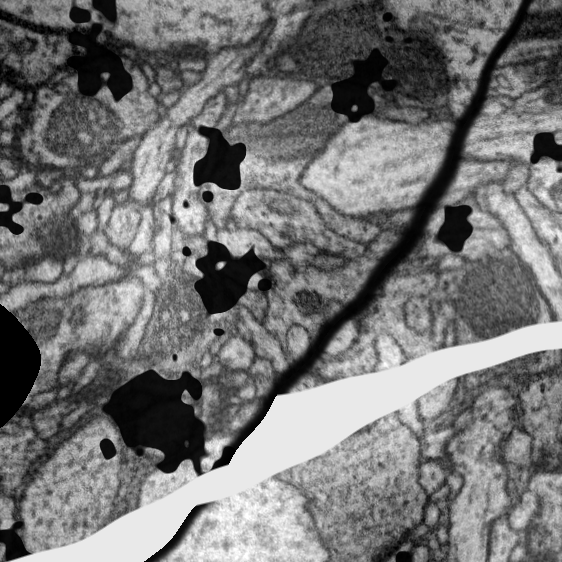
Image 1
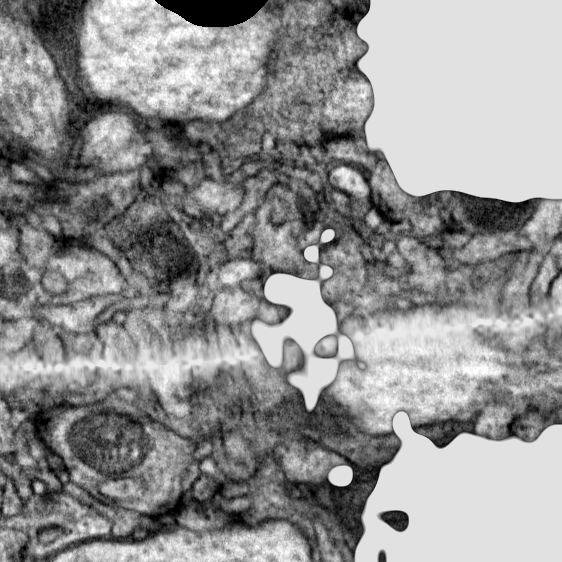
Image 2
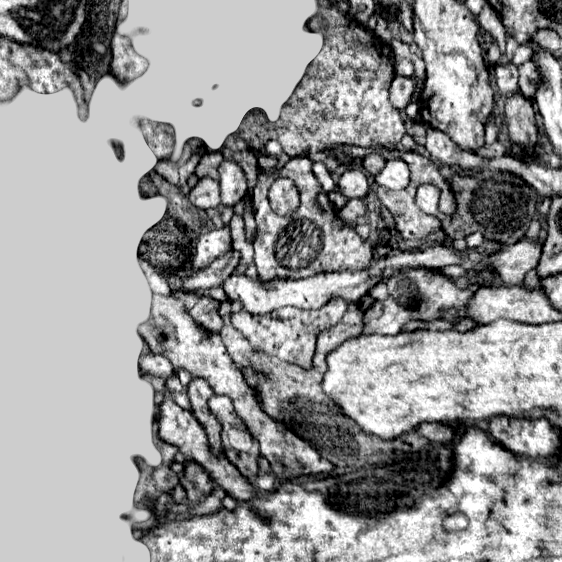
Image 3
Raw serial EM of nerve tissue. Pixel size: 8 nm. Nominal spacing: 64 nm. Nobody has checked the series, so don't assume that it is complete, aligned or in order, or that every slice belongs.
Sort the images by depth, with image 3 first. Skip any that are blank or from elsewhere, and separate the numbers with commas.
3, 1, 2

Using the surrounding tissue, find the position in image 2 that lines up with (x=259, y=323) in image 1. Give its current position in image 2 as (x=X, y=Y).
(x=237, y=224)

